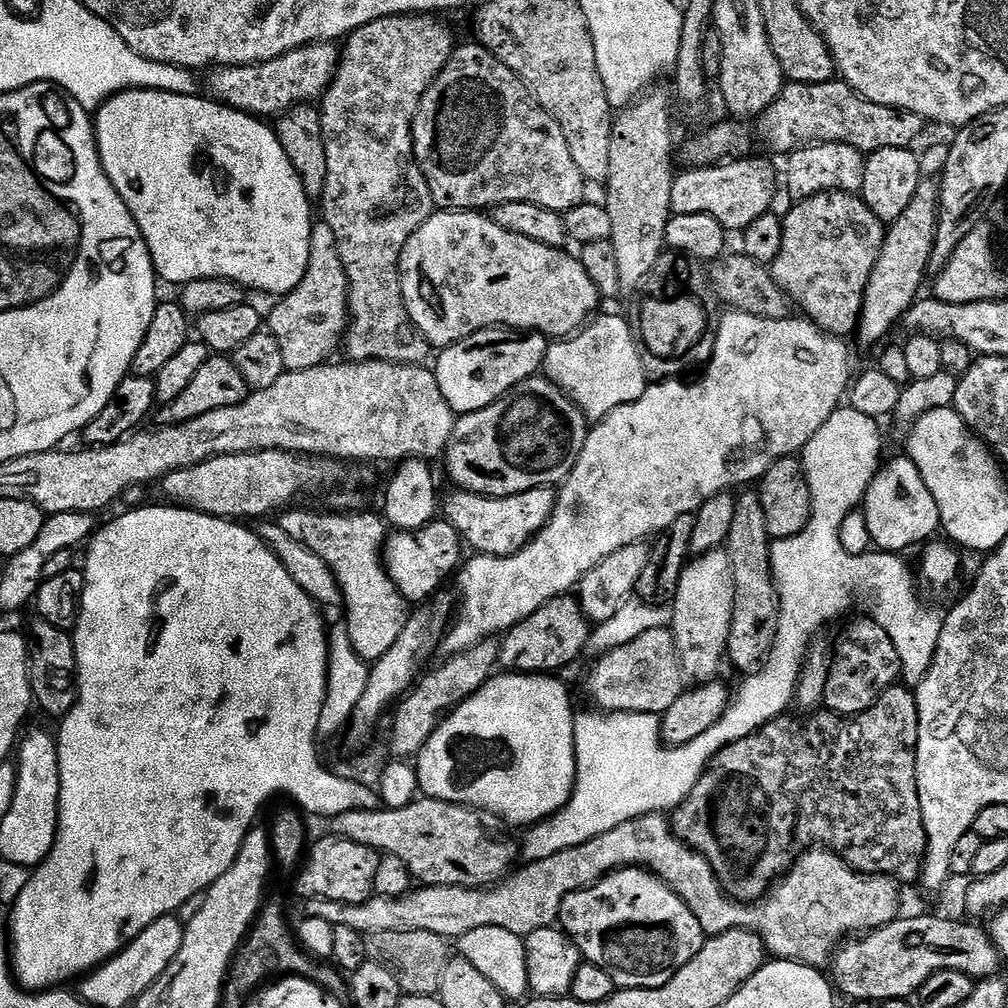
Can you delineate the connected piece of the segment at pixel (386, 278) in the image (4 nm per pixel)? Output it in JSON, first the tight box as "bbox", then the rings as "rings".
{"bbox":[322,14,454,365],"rings":[[[405,14],[402,16],[389,16],[386,20],[375,20],[366,26],[357,28],[351,36],[347,37],[342,48],[340,67],[337,69],[336,78],[332,81],[331,87],[322,98],[322,126],[324,127],[324,141],[326,142],[326,162],[328,166],[328,177],[324,187],[322,203],[324,203],[323,223],[336,235],[336,245],[340,250],[340,257],[344,263],[344,269],[348,275],[350,291],[348,293],[348,311],[350,323],[346,329],[346,335],[342,341],[343,351],[348,351],[347,359],[352,362],[364,360],[381,360],[390,364],[418,364],[423,365],[424,360],[430,353],[430,345],[427,338],[412,324],[408,316],[406,302],[402,296],[402,282],[400,281],[400,259],[410,238],[429,218],[432,217],[434,205],[430,186],[426,182],[423,170],[416,161],[416,150],[412,140],[412,126],[416,116],[420,113],[420,104],[428,95],[430,89],[435,85],[436,79],[442,74],[444,67],[452,61],[454,45],[452,46],[452,32],[443,24],[443,19],[433,18],[428,14]]]}

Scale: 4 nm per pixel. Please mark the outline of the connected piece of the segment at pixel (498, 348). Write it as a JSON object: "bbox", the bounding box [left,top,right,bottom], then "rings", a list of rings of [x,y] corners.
{"bbox":[434,334,549,414],"rings":[[[520,334],[517,337],[517,340],[500,340],[497,344],[480,344],[477,348],[453,346],[437,355],[440,357],[434,363],[434,371],[438,386],[453,412],[463,414],[482,410],[543,369],[549,337],[539,334]]]}

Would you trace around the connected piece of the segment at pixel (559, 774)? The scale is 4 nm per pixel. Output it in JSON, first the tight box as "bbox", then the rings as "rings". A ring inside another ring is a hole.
{"bbox":[414,672,578,826],"rings":[[[527,672],[496,674],[493,675],[492,679],[487,680],[470,698],[466,698],[457,708],[453,708],[451,712],[447,713],[434,730],[434,734],[426,742],[424,749],[414,760],[414,767],[422,777],[423,795],[429,800],[464,804],[468,808],[478,808],[481,812],[489,812],[491,816],[499,818],[505,825],[524,824],[523,826],[531,826],[539,824],[541,820],[555,816],[558,810],[567,806],[576,781],[574,730],[578,726],[578,720],[572,713],[572,696],[568,693],[567,686],[556,679],[560,678],[552,674],[529,674]]]}

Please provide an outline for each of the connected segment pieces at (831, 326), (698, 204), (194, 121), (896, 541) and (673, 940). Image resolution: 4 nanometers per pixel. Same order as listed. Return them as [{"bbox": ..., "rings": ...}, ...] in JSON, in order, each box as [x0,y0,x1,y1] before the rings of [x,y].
[{"bbox":[770,192,885,337],"rings":[[[823,192],[791,206],[783,217],[782,250],[770,266],[774,282],[822,331],[851,337],[860,323],[866,282],[884,245],[885,225],[859,195],[850,192]]]},{"bbox":[670,158,776,233],"rings":[[[736,158],[706,168],[691,167],[675,177],[670,190],[673,216],[710,214],[729,233],[743,233],[758,218],[773,211],[776,200],[776,172],[764,160]]]},{"bbox":[94,88,312,298],"rings":[[[134,88],[131,92],[119,92],[106,103],[101,104],[94,116],[96,143],[100,145],[100,161],[104,173],[110,178],[116,192],[126,202],[135,221],[138,222],[144,241],[152,252],[152,264],[156,267],[157,277],[168,284],[183,286],[198,278],[222,278],[241,284],[246,290],[257,288],[260,292],[273,292],[276,298],[283,298],[293,292],[306,278],[310,266],[312,249],[312,204],[304,182],[294,166],[279,136],[271,127],[267,128],[263,119],[241,112],[238,108],[217,102],[215,99],[203,100],[203,95],[183,96],[169,92],[156,92],[152,88]]]},{"bbox":[862,454,941,554],"rings":[[[900,454],[897,460],[890,461],[885,468],[883,465],[871,477],[868,486],[868,493],[862,496],[862,511],[866,526],[870,526],[872,543],[879,551],[904,554],[907,548],[920,543],[923,545],[935,537],[932,536],[935,532],[941,531],[938,502],[934,502],[934,494],[926,490],[926,482],[922,482],[918,466],[914,466],[907,455]]]},{"bbox":[559,868,705,989],"rings":[[[620,868],[596,884],[570,894],[560,907],[559,927],[575,942],[581,957],[594,966],[602,966],[610,974],[617,989],[661,988],[702,950],[705,934],[698,926],[698,918],[688,909],[683,900],[651,871],[642,868]]]}]

